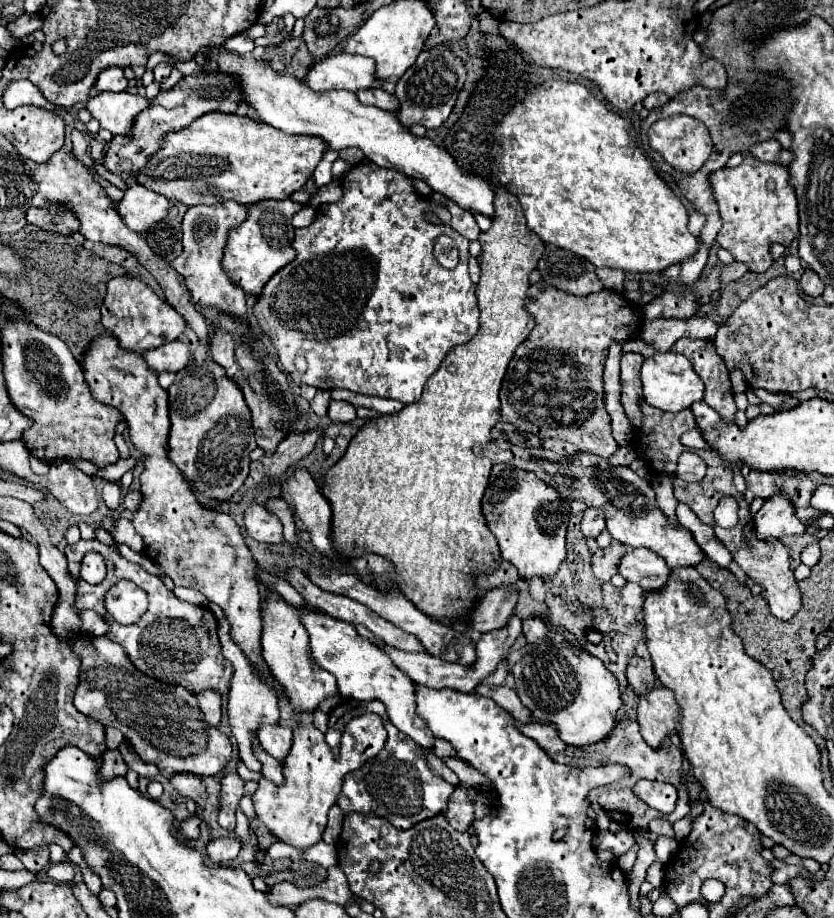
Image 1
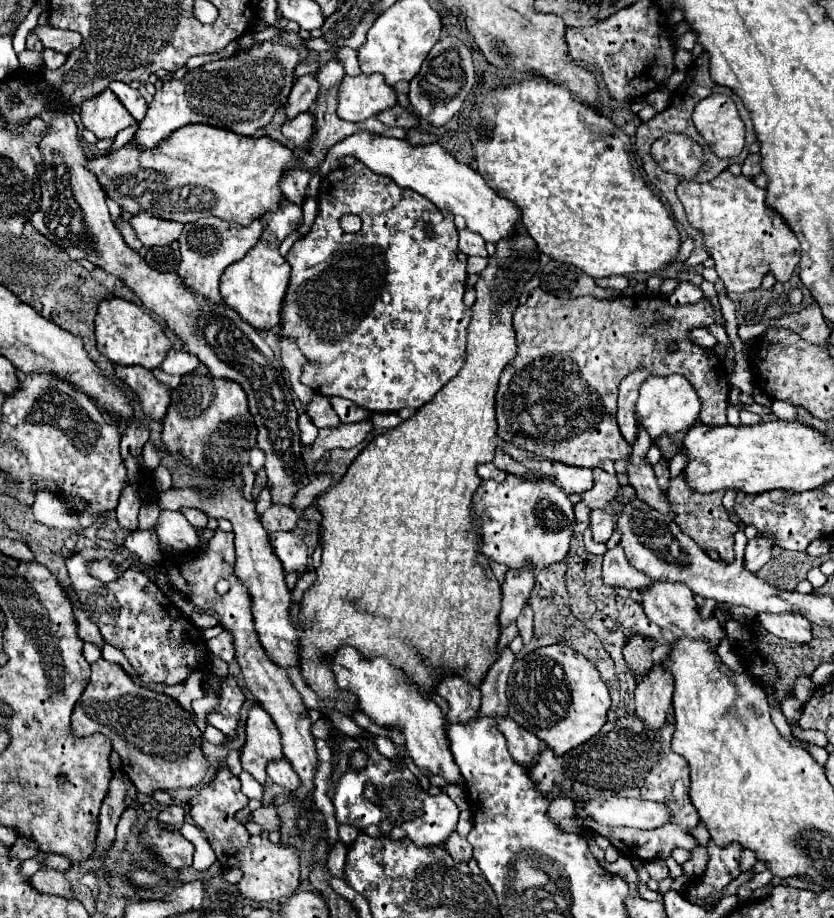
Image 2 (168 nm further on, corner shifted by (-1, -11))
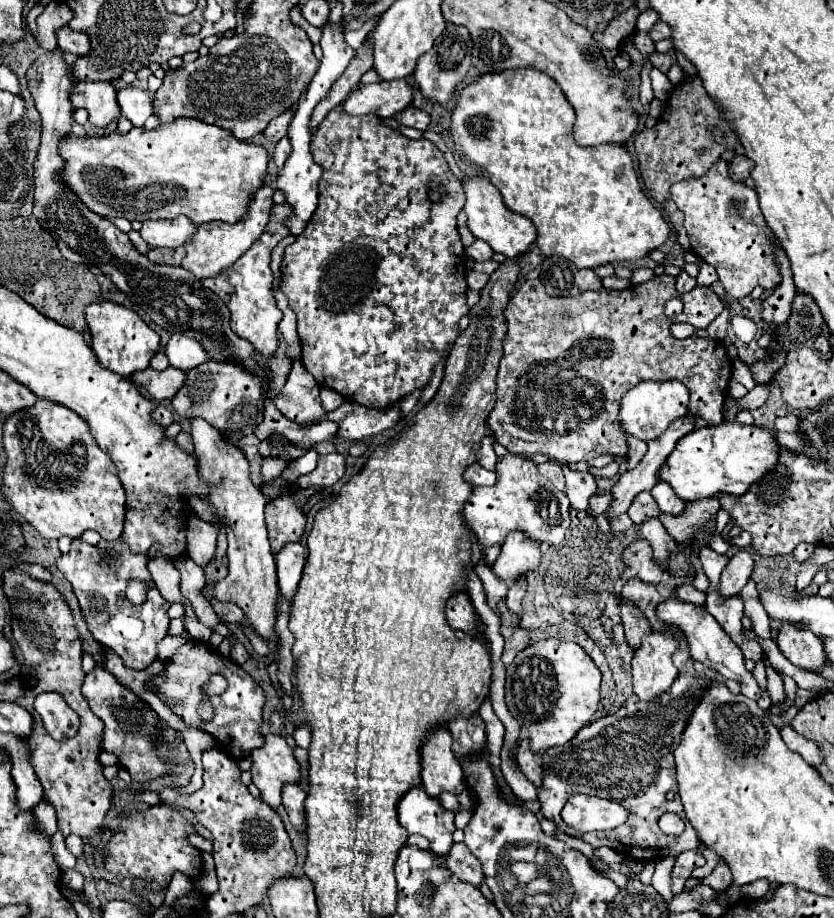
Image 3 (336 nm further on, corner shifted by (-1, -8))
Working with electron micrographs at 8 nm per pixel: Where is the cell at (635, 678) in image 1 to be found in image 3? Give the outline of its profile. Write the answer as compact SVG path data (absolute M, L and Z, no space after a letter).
M629 601L621 603L621 621L625 625L625 639L627 639L627 643L629 643L631 649L639 649L641 637L645 637L647 633L653 633L651 623Z

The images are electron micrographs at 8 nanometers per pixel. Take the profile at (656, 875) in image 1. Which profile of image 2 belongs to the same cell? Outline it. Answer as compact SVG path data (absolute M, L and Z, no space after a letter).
M653 860L653 862L647 862L645 864L645 870L649 872L649 876L653 878L653 880L663 880L663 878L667 878L669 876L669 868L667 868L667 864L665 864L665 860Z

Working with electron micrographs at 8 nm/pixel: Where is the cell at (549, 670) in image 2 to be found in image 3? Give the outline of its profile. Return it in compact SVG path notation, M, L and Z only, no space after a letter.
M545 639L519 651L507 667L505 703L531 741L531 751L539 753L565 745L591 721L601 701L599 685L601 671L577 643Z

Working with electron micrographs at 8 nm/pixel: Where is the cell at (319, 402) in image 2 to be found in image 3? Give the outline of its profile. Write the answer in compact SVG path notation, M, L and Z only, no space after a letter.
M301 361L293 363L285 387L275 397L275 405L287 419L295 423L315 423L327 415L319 399L319 385L305 371Z

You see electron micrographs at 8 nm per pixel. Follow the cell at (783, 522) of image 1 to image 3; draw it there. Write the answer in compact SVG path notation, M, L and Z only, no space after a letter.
M739 549L739 553L735 553L729 561L729 565L723 569L721 573L721 581L719 581L719 593L723 597L733 597L737 595L745 583L749 581L751 573L753 573L753 555L749 553L749 549Z

